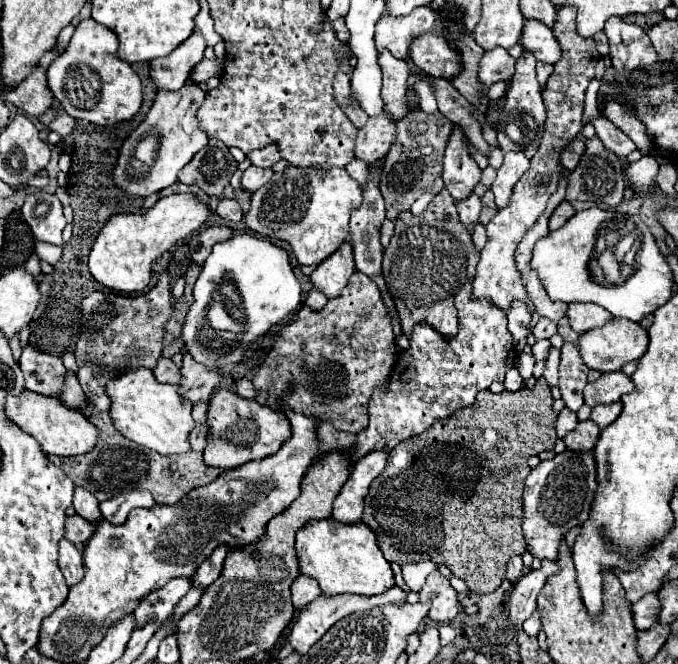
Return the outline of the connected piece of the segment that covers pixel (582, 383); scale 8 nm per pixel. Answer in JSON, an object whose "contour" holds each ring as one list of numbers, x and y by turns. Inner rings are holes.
{"contour":[[564,343,562,347,562,361,560,361,560,393,566,409,578,411,582,403,582,387,586,387,588,367,582,365,580,351,576,351,576,345]]}

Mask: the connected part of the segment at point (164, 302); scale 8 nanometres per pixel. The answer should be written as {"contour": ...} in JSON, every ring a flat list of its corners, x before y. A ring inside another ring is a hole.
{"contour":[[162,273,158,285,144,293,142,297,126,297,118,293,92,293,82,301,82,313,88,319,88,327,82,331,76,345,76,363,78,363,78,381,86,395,84,417,98,415,110,409,110,397,104,391,104,385,118,377,126,367,148,367,154,369,154,363,162,353,162,333,164,325,170,319,170,275]]}

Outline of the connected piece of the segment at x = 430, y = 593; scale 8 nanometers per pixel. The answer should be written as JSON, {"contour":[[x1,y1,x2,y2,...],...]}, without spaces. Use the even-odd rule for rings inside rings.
{"contour":[[432,571,426,577,424,587,420,589,420,601,430,603,428,617,438,625,452,621,460,613,456,591,450,587,448,579,442,577,438,571]]}

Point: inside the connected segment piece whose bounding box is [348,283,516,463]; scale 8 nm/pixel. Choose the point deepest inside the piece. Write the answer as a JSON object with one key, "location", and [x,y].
{"location":[435,377]}

